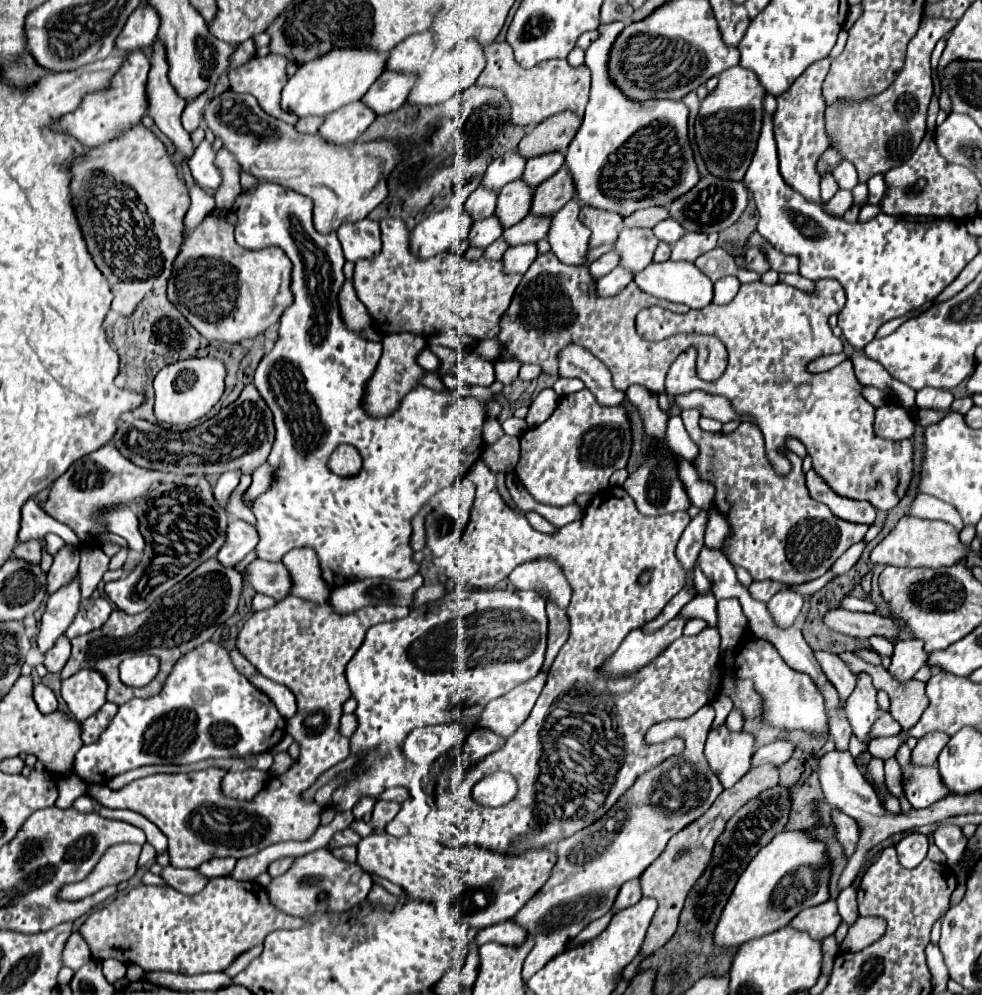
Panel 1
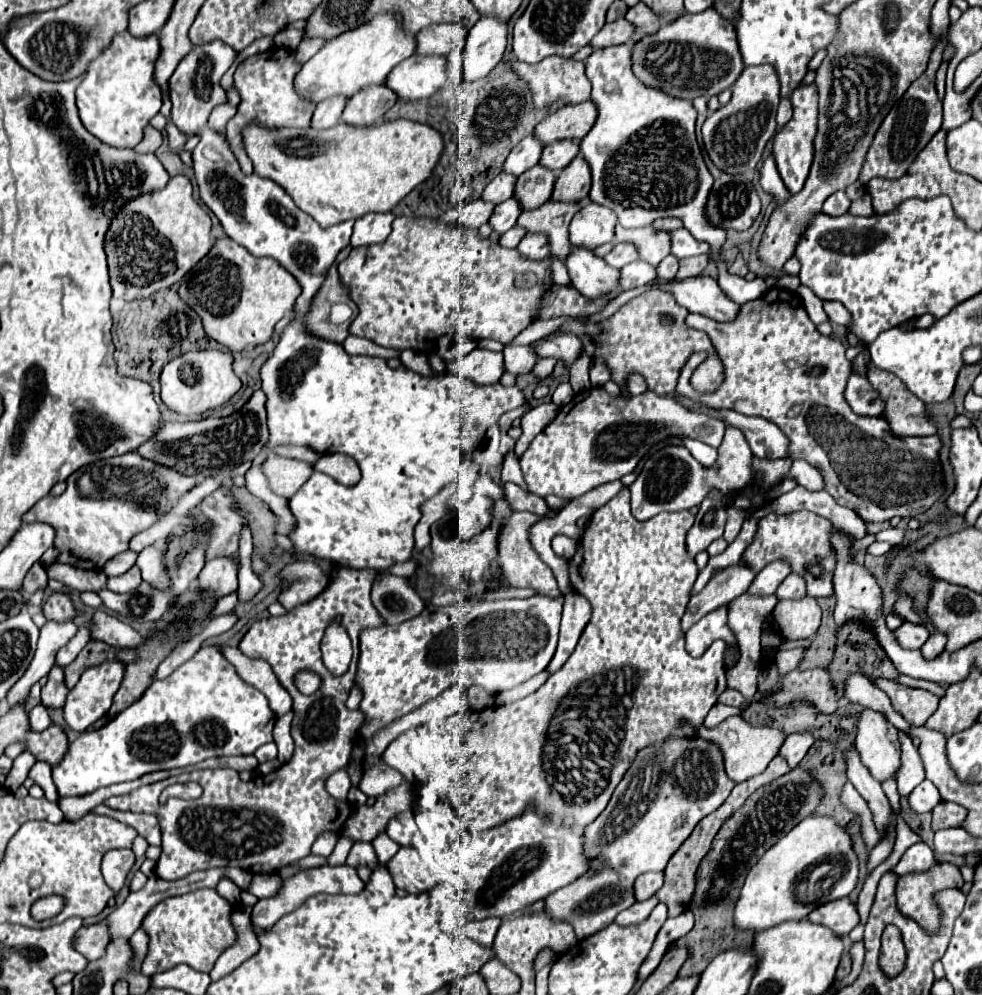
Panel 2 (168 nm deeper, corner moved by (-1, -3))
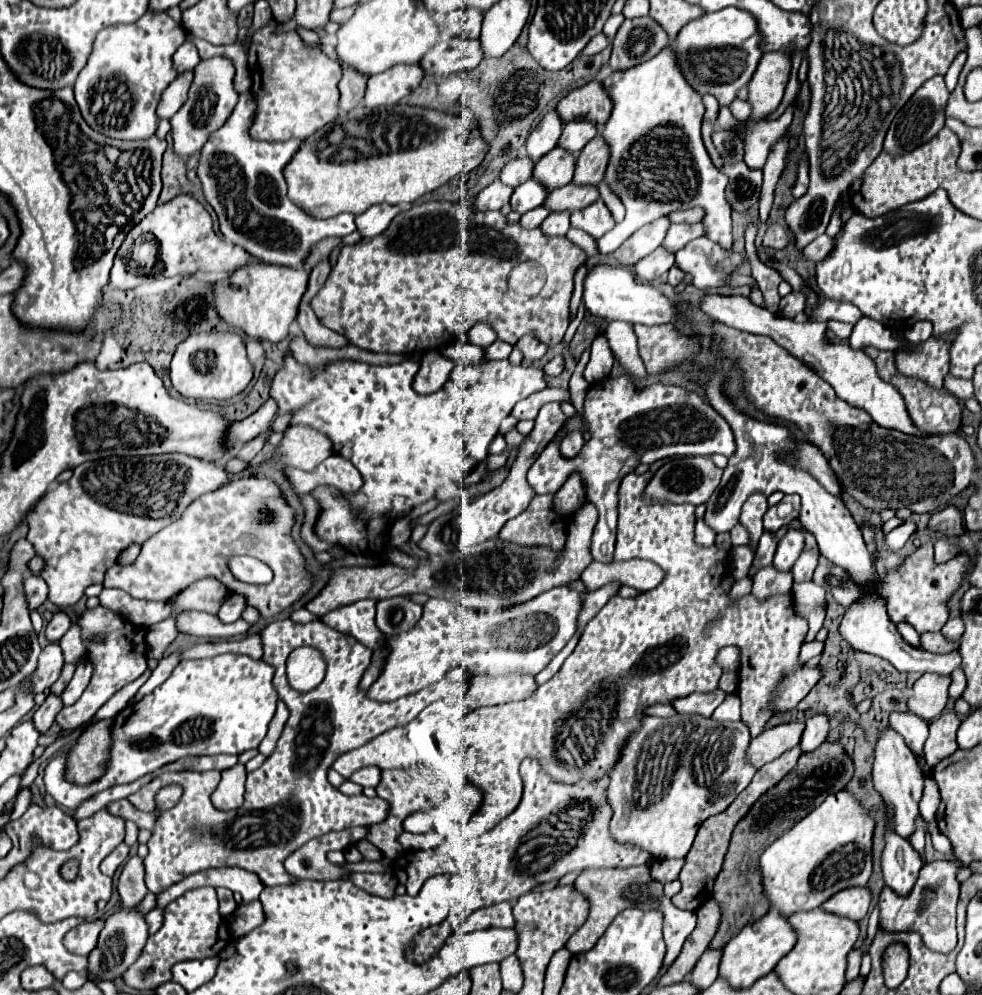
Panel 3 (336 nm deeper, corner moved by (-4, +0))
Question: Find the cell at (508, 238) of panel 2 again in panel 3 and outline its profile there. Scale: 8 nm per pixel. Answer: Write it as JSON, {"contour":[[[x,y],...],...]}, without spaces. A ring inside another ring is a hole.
{"contour":[[[536,208],[536,210],[530,210],[530,212],[526,212],[526,214],[522,214],[522,218],[520,218],[520,226],[522,228],[538,228],[540,224],[542,224],[542,220],[548,216],[550,212],[546,210],[546,208]]]}

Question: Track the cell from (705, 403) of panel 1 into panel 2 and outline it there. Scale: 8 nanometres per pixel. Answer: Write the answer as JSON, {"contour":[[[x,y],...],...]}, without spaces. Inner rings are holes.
{"contour":[[[721,409],[725,421],[743,431],[745,439],[751,445],[751,451],[759,459],[787,459],[789,457],[789,439],[785,433],[761,417],[747,417],[735,411]]]}

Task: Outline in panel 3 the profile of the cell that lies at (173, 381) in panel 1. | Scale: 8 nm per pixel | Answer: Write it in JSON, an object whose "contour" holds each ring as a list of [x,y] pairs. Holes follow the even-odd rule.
{"contour":[[[190,334],[184,342],[178,344],[170,366],[170,380],[174,390],[184,398],[228,400],[248,386],[248,382],[252,380],[252,370],[254,368],[246,358],[246,346],[238,334]]]}

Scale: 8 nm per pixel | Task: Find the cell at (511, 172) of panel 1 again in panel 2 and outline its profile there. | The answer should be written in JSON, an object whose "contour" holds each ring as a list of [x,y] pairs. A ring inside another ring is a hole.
{"contour":[[[527,135],[513,151],[509,153],[503,171],[509,171],[511,175],[521,175],[523,171],[531,169],[533,165],[539,163],[541,153],[543,153],[543,143],[535,135]]]}

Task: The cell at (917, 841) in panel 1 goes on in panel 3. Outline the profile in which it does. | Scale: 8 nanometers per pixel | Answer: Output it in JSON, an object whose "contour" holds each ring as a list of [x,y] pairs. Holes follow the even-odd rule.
{"contour":[[[876,905],[869,915],[868,928],[867,928],[867,942],[863,950],[863,955],[868,953],[870,944],[876,934],[876,930],[878,928],[878,923],[879,923],[879,913],[880,913],[879,906]]]}

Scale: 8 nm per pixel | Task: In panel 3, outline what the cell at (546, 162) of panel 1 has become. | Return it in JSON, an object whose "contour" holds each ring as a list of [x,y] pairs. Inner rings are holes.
{"contour":[[[574,120],[564,124],[562,136],[558,140],[558,148],[568,150],[570,154],[578,154],[592,138],[596,136],[596,126],[590,122],[582,122],[582,120]]]}

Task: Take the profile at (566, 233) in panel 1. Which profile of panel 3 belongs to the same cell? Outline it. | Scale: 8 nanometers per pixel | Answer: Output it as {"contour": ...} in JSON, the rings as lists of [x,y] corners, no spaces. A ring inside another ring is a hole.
{"contour":[[[606,264],[592,266],[584,278],[582,300],[592,316],[604,320],[624,320],[630,324],[638,322],[654,326],[654,324],[666,324],[672,318],[672,302],[650,284],[636,282],[634,274],[622,266],[606,266]]]}

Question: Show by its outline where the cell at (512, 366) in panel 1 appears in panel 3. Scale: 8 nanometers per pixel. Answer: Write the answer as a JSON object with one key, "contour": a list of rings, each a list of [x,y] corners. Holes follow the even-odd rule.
{"contour":[[[524,336],[520,342],[516,342],[516,346],[520,348],[522,356],[524,356],[524,362],[532,364],[532,362],[538,362],[544,354],[546,354],[546,346],[542,342],[538,342],[534,336]]]}

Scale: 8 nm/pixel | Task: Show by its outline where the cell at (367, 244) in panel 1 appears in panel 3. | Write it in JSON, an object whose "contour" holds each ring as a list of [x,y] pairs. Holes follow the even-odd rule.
{"contour":[[[376,204],[368,208],[366,212],[362,212],[360,216],[356,216],[356,228],[362,234],[362,238],[372,238],[384,232],[398,214],[400,214],[398,206]]]}

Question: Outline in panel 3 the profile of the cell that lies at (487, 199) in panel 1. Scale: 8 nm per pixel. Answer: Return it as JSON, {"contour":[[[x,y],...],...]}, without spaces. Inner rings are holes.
{"contour":[[[520,156],[502,168],[498,180],[510,188],[516,188],[532,176],[532,168],[534,168],[534,162],[528,156]]]}

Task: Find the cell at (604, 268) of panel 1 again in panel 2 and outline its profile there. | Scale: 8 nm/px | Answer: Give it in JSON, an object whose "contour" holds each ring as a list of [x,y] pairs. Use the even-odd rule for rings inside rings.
{"contour":[[[617,243],[603,259],[607,261],[607,265],[611,265],[611,267],[615,267],[615,269],[621,269],[621,267],[625,267],[627,263],[639,259],[639,251],[637,251],[637,247],[631,245],[631,243]]]}

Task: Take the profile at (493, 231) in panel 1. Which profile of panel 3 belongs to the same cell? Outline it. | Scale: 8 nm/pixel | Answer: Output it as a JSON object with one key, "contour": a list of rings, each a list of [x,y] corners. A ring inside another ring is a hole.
{"contour":[[[534,178],[526,180],[524,184],[520,184],[514,190],[514,194],[510,198],[510,206],[512,206],[514,212],[510,212],[506,216],[506,220],[508,222],[518,222],[520,220],[520,214],[538,208],[546,200],[546,196],[548,196],[548,190],[542,184],[536,184]]]}

